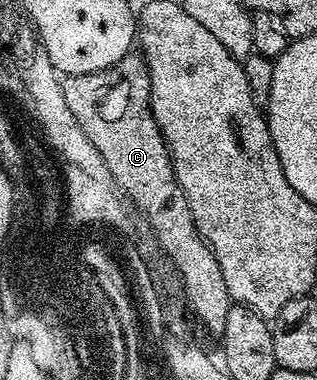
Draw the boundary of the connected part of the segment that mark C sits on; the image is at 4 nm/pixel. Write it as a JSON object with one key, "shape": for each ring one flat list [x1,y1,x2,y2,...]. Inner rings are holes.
{"shape":[[129,54,123,56,118,63,106,70,98,70,81,76,69,76,63,81,62,95,68,112,77,119,78,126,85,132,86,138,97,147,102,154,104,167,110,173,111,179,119,184,127,199,134,205,135,211,148,219,156,240,162,251,168,255,170,263,176,267,175,275,178,284,184,292,184,300,188,308,216,335,223,337,226,326,226,314,234,306,230,290,226,290,226,277,222,274,222,266,218,266,218,258,214,258,214,250,200,236,194,218,190,214,190,206,186,202,186,194,176,177,172,165,172,155,168,153,168,144,152,113,152,83,148,73,148,64,143,55]]}

